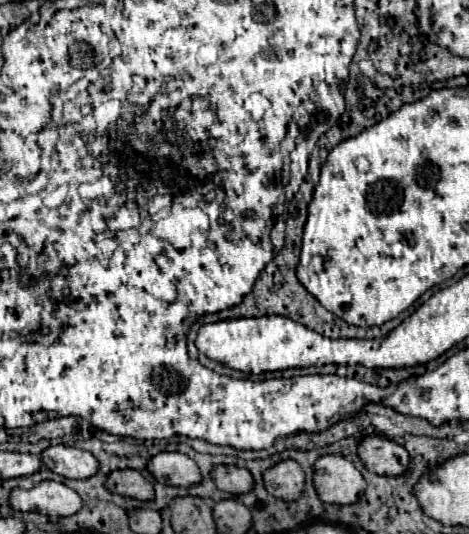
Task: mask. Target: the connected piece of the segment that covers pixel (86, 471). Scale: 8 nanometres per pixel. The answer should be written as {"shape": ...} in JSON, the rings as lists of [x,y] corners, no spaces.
{"shape":[[[52,445],[44,449],[40,457],[46,469],[68,479],[86,479],[98,471],[98,461],[94,459],[94,455],[76,447]]]}

